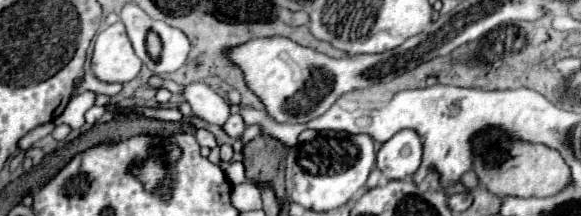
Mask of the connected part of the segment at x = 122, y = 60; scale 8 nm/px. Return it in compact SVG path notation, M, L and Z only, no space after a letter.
M122 21L106 27L96 35L92 53L92 71L100 81L128 83L140 73L142 61L126 35Z

